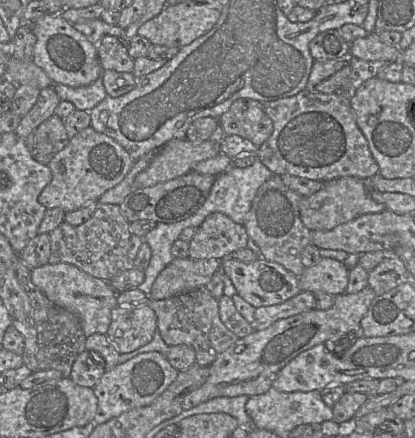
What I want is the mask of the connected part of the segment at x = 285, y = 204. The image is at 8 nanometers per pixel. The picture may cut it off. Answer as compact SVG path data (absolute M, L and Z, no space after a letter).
M273 175L258 189L244 223L248 236L261 250L261 258L281 264L297 277L305 269L301 262L302 252L311 243L311 231L300 219L301 198L283 183L280 176Z

